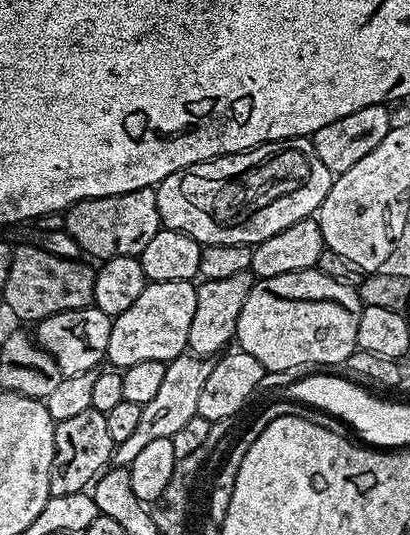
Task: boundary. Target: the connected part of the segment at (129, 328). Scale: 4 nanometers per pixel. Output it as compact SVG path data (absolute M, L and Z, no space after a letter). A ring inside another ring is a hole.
M191 280L183 282L149 282L143 294L123 310L123 314L113 317L111 342L107 342L107 360L114 369L124 370L135 366L135 362L171 361L188 349L188 335L196 308L197 284Z

